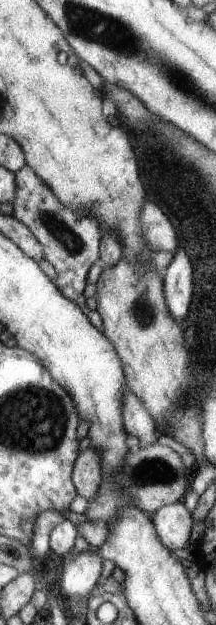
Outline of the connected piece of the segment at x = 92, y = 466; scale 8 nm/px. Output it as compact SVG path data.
M93 447L79 453L74 463L72 480L76 487L76 493L85 497L88 501L97 497L102 484L100 455Z

